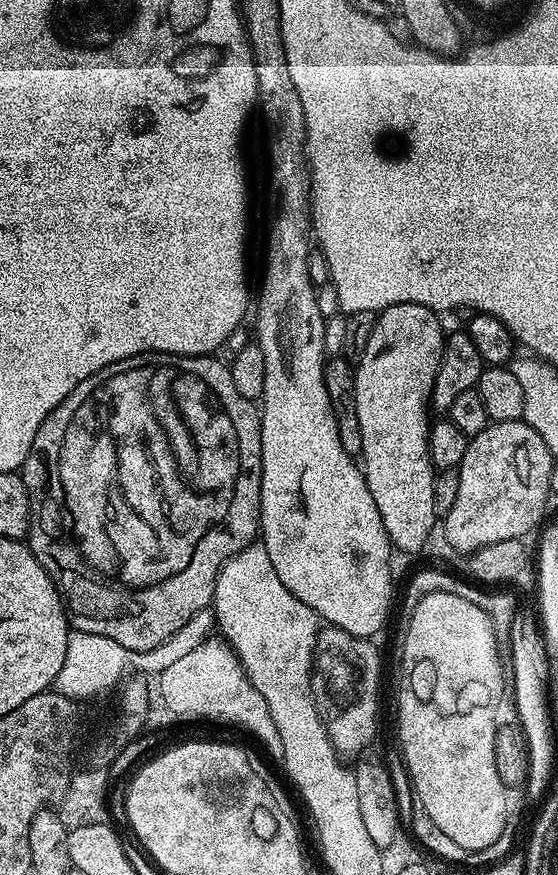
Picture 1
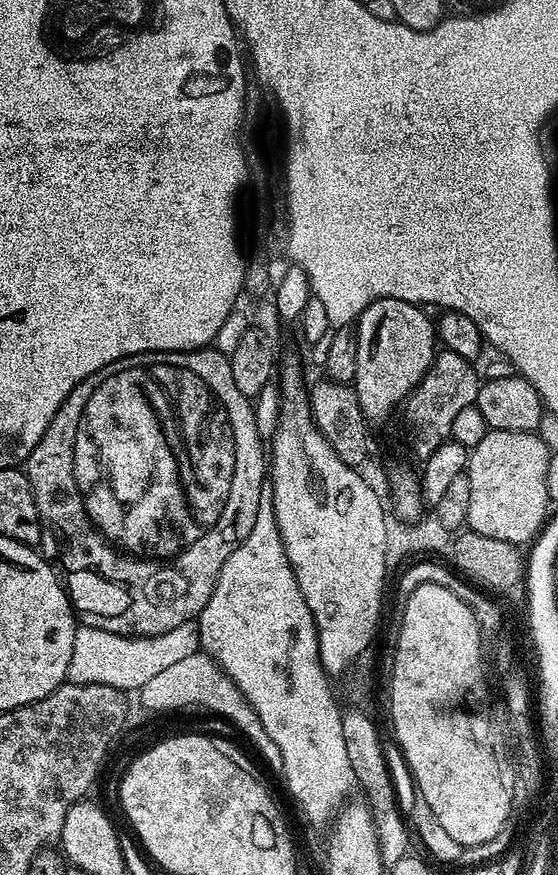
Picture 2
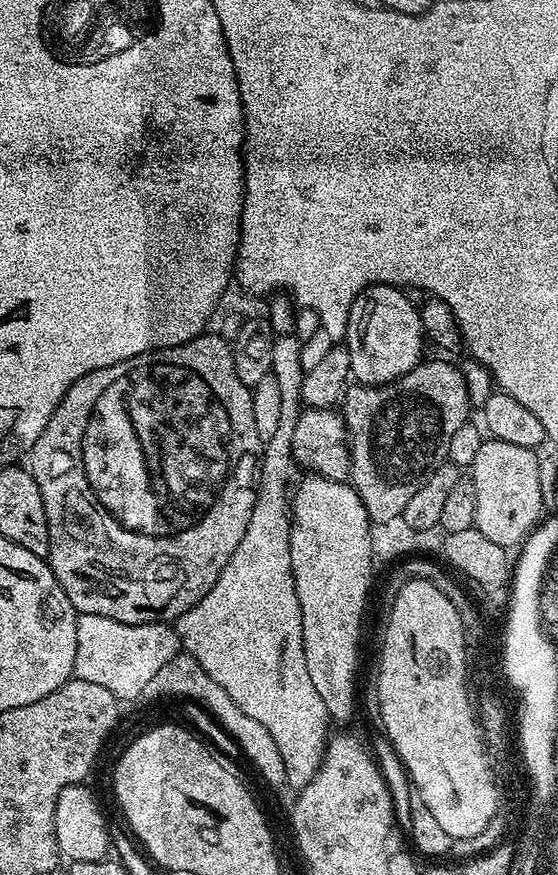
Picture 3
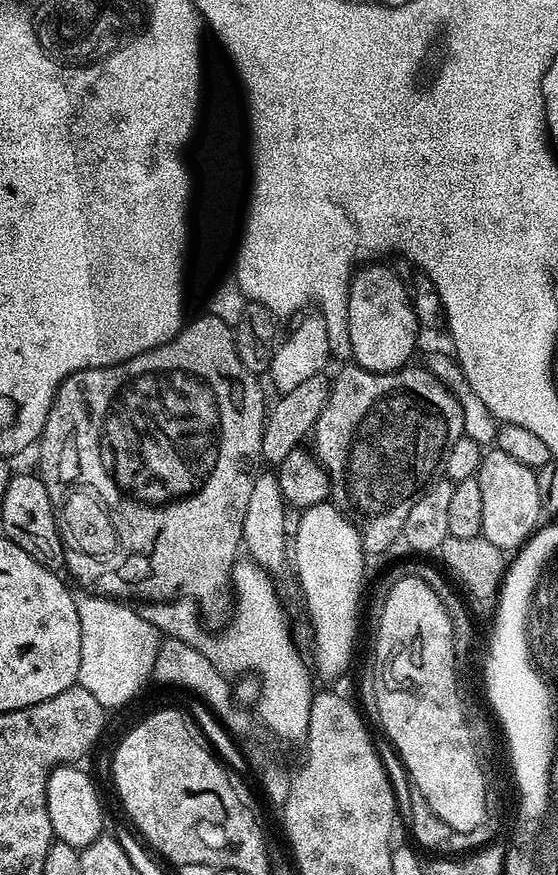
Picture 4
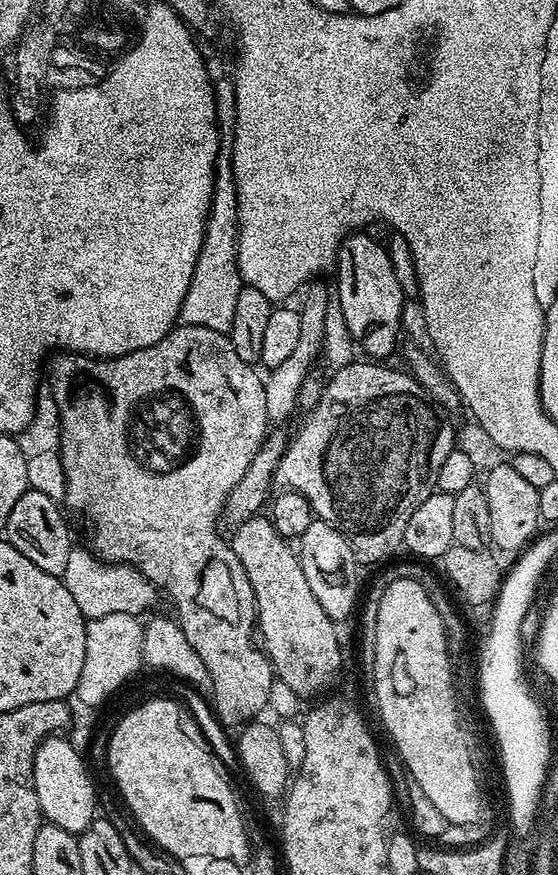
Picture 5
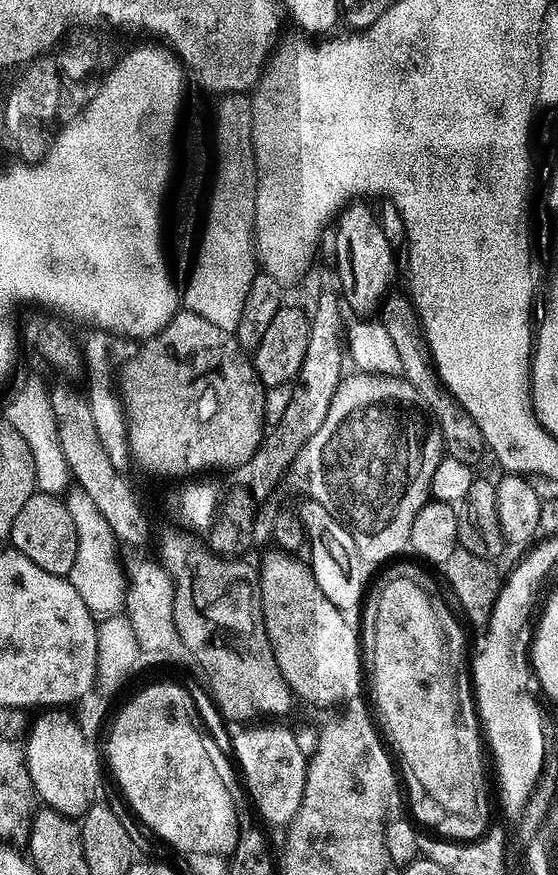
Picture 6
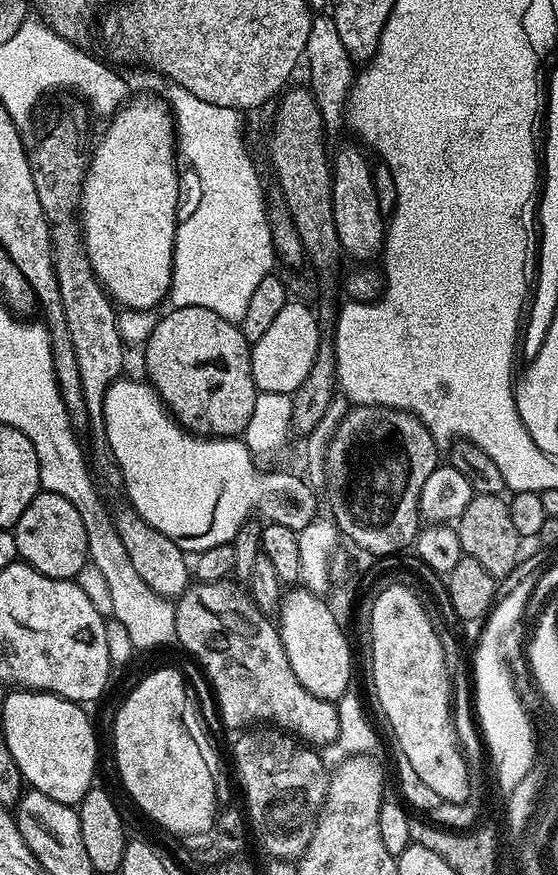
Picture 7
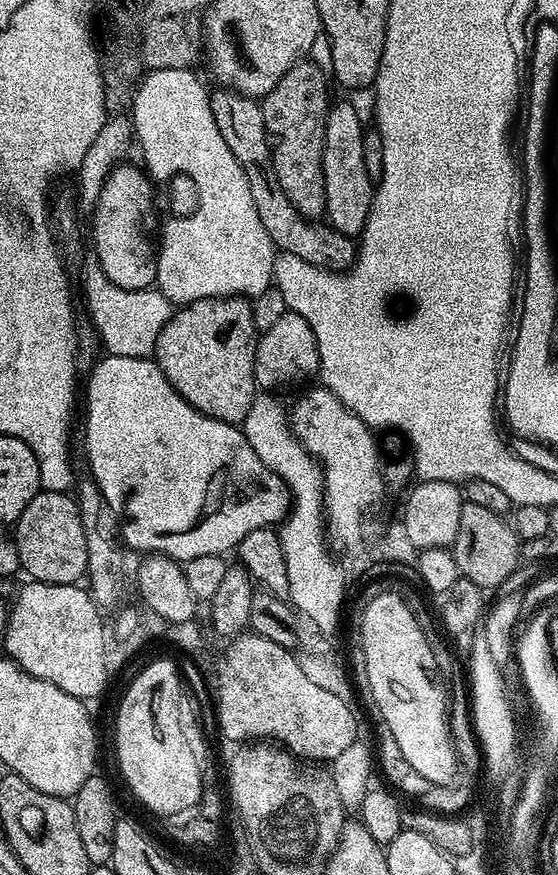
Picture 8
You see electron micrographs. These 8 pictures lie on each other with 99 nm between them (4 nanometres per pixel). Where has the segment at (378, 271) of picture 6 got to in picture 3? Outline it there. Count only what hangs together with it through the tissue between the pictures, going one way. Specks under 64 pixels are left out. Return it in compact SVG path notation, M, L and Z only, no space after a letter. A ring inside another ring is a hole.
M372 284L362 296L357 296L348 315L348 335L346 347L350 354L352 367L351 379L357 384L389 384L400 376L406 375L421 363L425 355L426 337L422 330L419 307L408 296L403 296L401 289L394 284Z

